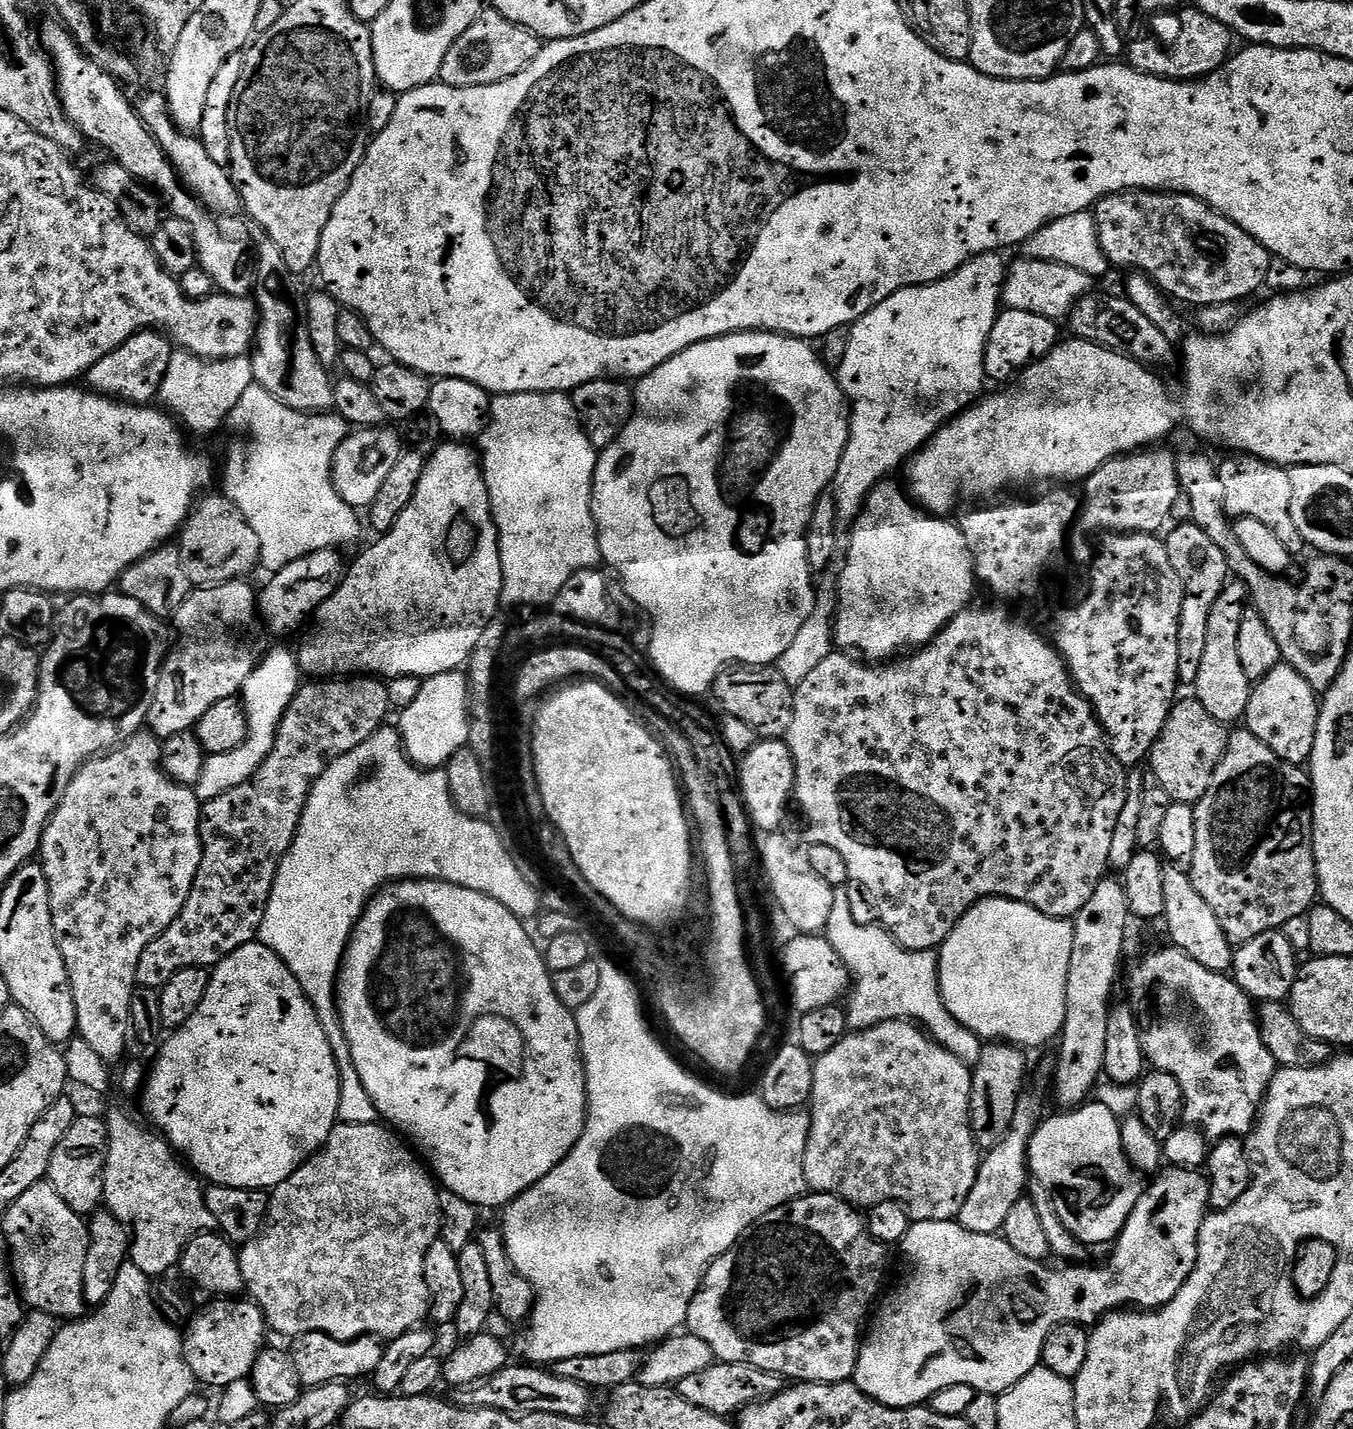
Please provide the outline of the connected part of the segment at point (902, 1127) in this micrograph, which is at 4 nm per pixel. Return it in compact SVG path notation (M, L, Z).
M887 1020L869 1028L849 1031L841 1038L834 1050L815 1057L814 1086L810 1101L812 1125L808 1131L806 1154L804 1155L804 1183L811 1191L829 1192L831 1196L840 1196L850 1204L871 1206L880 1200L896 1200L903 1204L917 1220L956 1220L962 1206L974 1186L980 1172L981 1149L977 1148L970 1126L970 1090L972 1089L972 1068L963 1064L950 1050L946 1050L928 1035L925 1029L910 1020Z

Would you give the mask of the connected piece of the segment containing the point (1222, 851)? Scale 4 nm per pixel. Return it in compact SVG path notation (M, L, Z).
M1247 730L1233 731L1228 737L1218 770L1210 782L1210 790L1195 804L1194 854L1190 875L1194 890L1202 894L1206 906L1214 910L1214 918L1222 926L1226 938L1234 946L1258 938L1258 934L1287 929L1291 920L1305 915L1317 903L1316 863L1312 849L1312 801L1310 776L1303 767L1286 762Z

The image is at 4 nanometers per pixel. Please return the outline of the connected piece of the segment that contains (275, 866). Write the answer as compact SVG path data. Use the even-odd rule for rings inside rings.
M353 676L351 678L320 678L315 682L301 683L300 689L296 691L295 698L290 702L290 706L286 710L286 714L278 726L274 746L270 750L268 757L262 762L260 769L246 782L236 784L230 790L226 790L226 794L218 794L218 798L203 801L200 810L200 841L202 842L204 849L202 850L200 869L194 878L194 886L186 898L186 906L182 906L178 918L174 918L174 922L170 922L170 926L166 931L158 938L154 938L154 942L150 942L150 946L146 946L146 950L142 950L142 958L138 958L138 970L136 971L136 982L139 987L155 988L159 990L164 987L165 982L167 982L171 976L178 974L178 970L186 970L187 968L207 968L211 970L215 968L220 961L226 959L231 952L238 950L242 946L253 943L253 941L259 937L262 918L266 914L266 906L270 902L274 878L280 873L282 858L290 850L290 846L294 842L296 831L300 825L300 819L304 813L304 808L308 805L308 795L312 792L313 784L315 784L316 779L324 773L328 766L333 764L342 754L354 750L359 744L370 739L377 730L385 727L387 720L384 719L387 718L388 712L390 713L388 685L383 679L370 676Z

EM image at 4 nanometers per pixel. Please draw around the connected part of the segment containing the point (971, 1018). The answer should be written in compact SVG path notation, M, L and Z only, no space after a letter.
M992 896L989 900L979 900L967 914L954 926L954 930L945 938L938 949L938 967L940 969L940 997L946 1010L958 1023L980 1037L984 1042L1012 1043L1019 1048L1031 1050L1040 1048L1057 1039L1064 1030L1066 1022L1066 978L1070 970L1070 954L1074 950L1074 923L1071 919L1047 916L1029 904L1017 900L1007 900L1005 896Z

